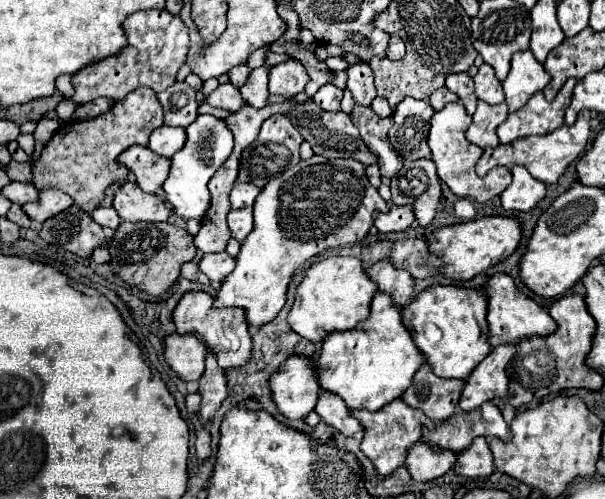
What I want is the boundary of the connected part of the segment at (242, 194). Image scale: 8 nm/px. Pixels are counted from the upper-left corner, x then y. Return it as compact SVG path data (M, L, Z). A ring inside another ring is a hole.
M235 183L233 191L231 191L231 207L233 209L241 209L241 207L249 207L255 203L257 195L261 189L257 189L251 183Z

